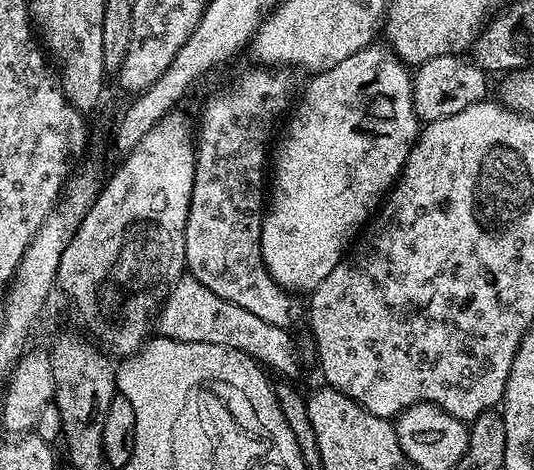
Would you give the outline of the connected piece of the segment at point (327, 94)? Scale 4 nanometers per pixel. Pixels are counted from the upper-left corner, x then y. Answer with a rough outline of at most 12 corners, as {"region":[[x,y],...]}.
{"region":[[381,41],[300,92],[261,221],[265,268],[311,293],[417,142]]}

